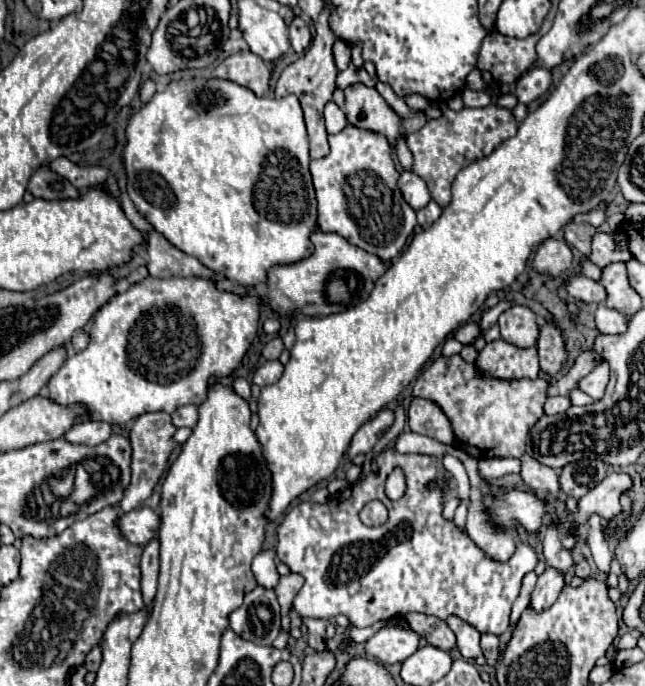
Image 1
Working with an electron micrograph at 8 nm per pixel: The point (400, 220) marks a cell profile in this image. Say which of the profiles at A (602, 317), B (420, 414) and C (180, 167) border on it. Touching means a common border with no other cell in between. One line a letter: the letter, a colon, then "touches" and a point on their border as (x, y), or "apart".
A: apart
B: apart
C: touches (314, 193)

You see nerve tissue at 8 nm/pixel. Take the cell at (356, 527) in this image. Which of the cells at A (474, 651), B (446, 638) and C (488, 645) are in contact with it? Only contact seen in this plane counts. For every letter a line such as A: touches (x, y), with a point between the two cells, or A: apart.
A: touches (465, 621)
B: touches (424, 614)
C: touches (491, 633)

